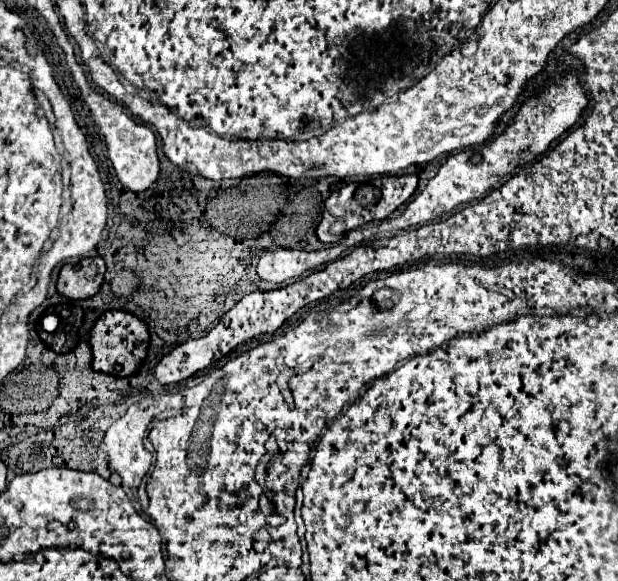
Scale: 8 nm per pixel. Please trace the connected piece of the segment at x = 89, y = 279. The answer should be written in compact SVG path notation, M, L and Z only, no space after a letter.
M86 257L76 267L64 265L58 275L58 293L68 299L94 297L104 283L104 271L102 257Z

